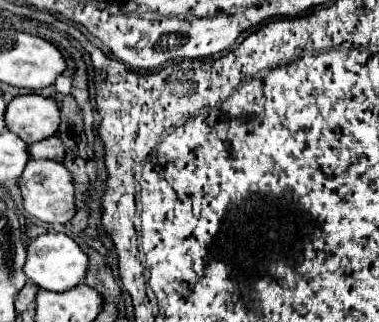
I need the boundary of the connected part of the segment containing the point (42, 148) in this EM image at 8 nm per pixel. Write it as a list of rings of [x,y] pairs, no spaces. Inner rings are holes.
[[[51,136],[51,138],[45,138],[33,146],[29,146],[29,156],[33,160],[39,160],[39,158],[49,158],[49,160],[55,160],[55,162],[61,162],[63,156],[65,156],[65,150],[63,150],[63,144],[57,136]]]

